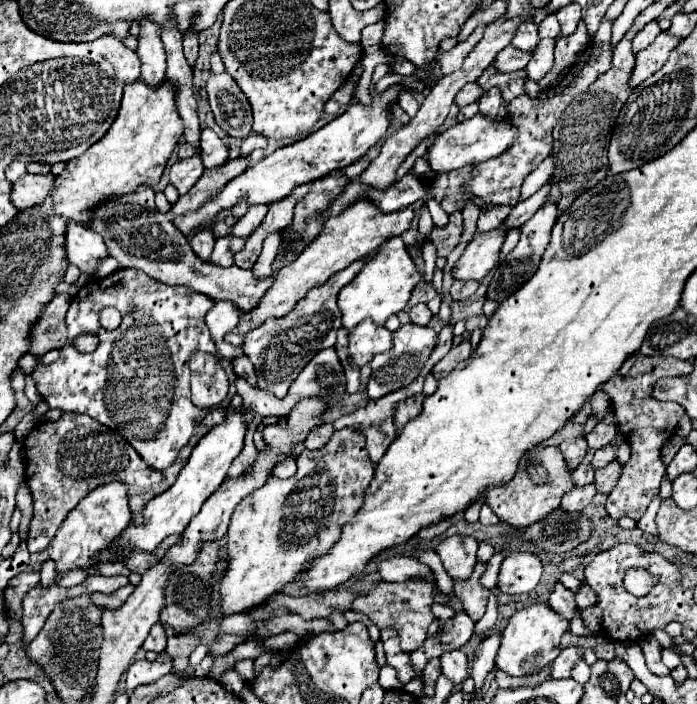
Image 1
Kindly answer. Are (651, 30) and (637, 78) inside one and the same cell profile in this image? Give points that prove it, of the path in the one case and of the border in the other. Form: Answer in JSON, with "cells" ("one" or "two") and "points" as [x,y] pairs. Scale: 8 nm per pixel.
{"cells":"two","points":[[636,53],[639,53],[641,50],[644,50],[645,48],[648,48],[657,39],[657,36],[662,32]]}

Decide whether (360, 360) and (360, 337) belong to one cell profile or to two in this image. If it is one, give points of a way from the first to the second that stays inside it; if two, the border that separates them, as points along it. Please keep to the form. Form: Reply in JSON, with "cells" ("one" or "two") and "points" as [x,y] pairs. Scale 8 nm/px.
{"cells":"one","points":[[359,349]]}

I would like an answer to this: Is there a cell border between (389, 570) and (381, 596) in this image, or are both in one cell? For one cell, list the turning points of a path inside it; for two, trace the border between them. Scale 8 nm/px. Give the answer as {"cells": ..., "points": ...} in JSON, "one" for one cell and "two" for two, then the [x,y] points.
{"cells":"two","points":[[384,581],[403,583],[409,580],[421,579],[433,583],[434,585]]}

